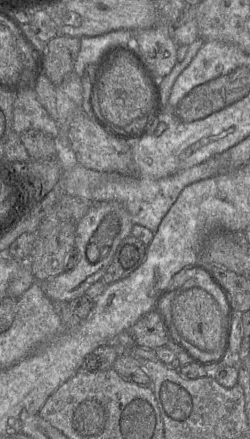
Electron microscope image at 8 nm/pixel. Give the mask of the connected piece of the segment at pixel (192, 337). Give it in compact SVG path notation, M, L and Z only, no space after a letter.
M201 288L180 293L172 305L172 320L178 333L202 352L219 348L223 315L216 300Z

